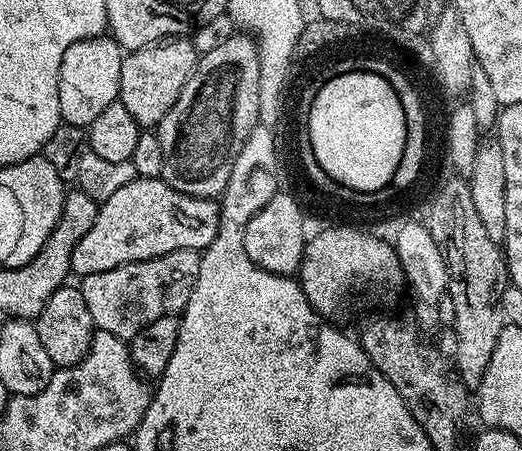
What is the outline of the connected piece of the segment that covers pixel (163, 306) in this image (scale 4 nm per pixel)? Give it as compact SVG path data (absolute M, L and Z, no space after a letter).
M177 250L152 260L82 277L85 306L89 306L96 329L130 342L138 332L145 330L145 326L149 326L149 322L182 313L193 294L193 286L199 282L199 258L198 251Z

